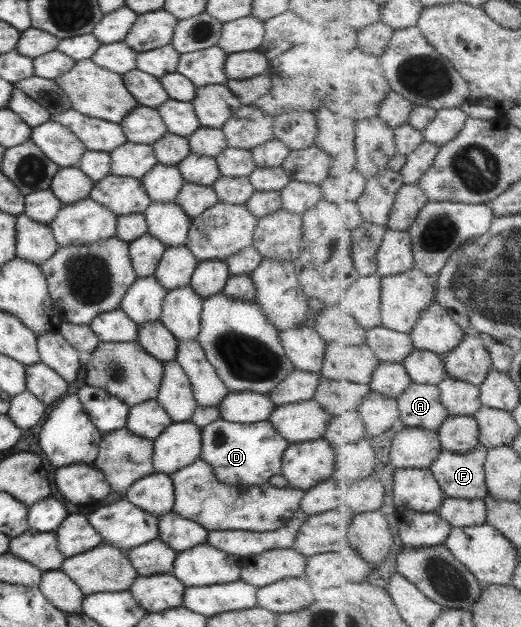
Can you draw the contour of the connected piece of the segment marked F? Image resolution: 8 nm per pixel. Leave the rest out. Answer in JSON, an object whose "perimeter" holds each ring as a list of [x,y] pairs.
{"perimeter":[[[480,443],[470,452],[443,450],[439,454],[430,470],[447,497],[484,501],[489,496],[485,472],[488,449]]]}

